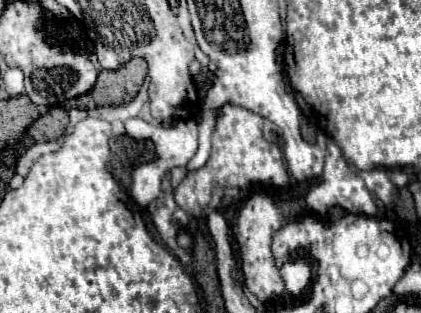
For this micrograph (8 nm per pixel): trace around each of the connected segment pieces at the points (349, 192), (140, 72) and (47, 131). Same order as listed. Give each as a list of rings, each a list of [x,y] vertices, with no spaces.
[[[329,140],[327,146],[327,158],[325,158],[325,172],[321,176],[321,184],[313,186],[307,194],[307,210],[315,216],[325,216],[329,208],[333,206],[341,206],[341,208],[351,208],[353,214],[367,214],[367,216],[379,216],[379,210],[371,198],[371,194],[365,188],[365,182],[349,170],[347,162],[341,158],[341,150],[337,144],[333,144]]]
[[[133,58],[127,66],[117,70],[99,72],[97,84],[93,86],[91,100],[97,106],[117,106],[131,102],[139,92],[143,78],[147,74],[147,62],[143,58]]]
[[[53,106],[45,116],[37,118],[27,134],[35,140],[35,142],[49,142],[49,140],[59,140],[65,134],[65,128],[69,124],[69,114],[67,110]]]

